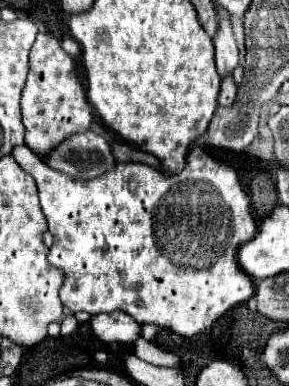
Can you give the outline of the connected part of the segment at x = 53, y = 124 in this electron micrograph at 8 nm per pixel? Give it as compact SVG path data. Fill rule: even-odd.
M38 33L30 49L30 71L22 91L20 107L26 127L26 145L42 161L48 161L52 149L56 149L62 143L62 139L68 139L76 133L84 133L90 129L92 107L76 75L76 63L60 47L60 41L50 33Z

